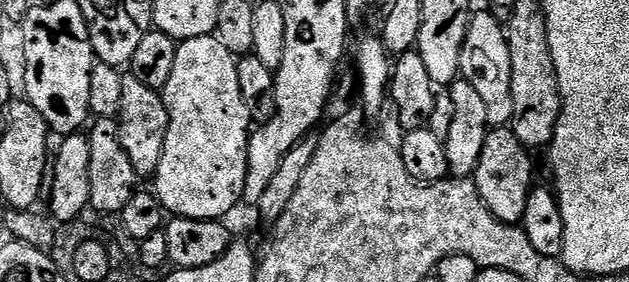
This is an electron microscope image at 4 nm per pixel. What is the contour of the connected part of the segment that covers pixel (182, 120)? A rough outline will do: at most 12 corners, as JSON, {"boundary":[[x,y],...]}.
{"boundary":[[215,35],[179,42],[154,172],[161,210],[238,204],[250,105]]}

